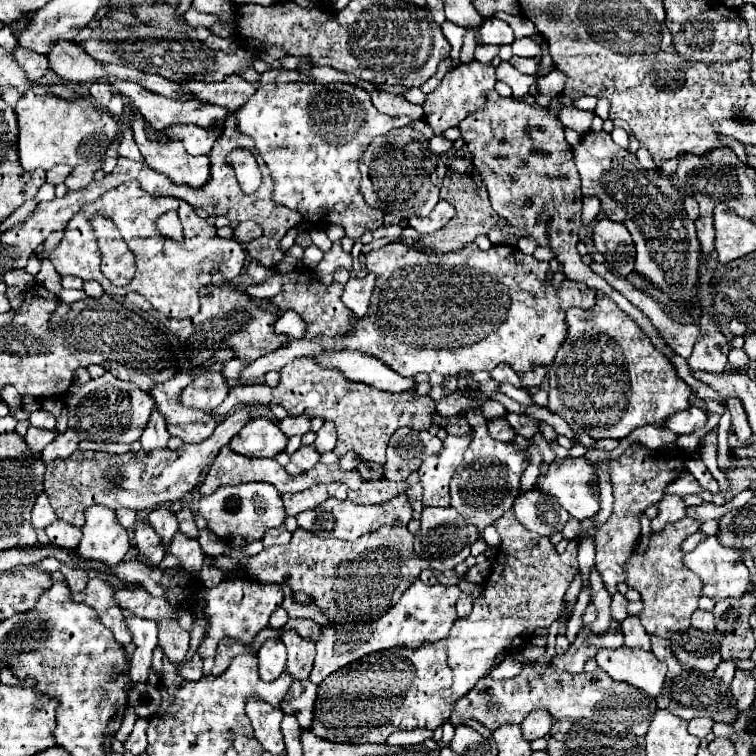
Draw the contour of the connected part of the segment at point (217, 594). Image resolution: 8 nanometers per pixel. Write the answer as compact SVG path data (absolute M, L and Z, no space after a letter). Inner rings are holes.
M226 578L220 582L220 586L210 588L204 592L204 600L206 600L206 608L204 614L208 618L208 632L204 634L204 640L198 648L198 654L202 658L214 656L216 654L216 646L222 638L232 638L240 644L250 644L252 638L264 628L268 626L268 618L270 614L282 606L284 594L276 584L268 584L268 586L258 586L252 584L250 580L242 580L242 578Z

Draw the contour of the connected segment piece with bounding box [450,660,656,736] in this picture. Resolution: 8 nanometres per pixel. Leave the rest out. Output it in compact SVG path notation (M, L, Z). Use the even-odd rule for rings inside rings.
M530 660L522 664L522 672L512 680L492 680L490 676L480 678L478 684L466 696L456 700L450 714L452 726L466 724L468 720L474 718L476 722L480 722L482 726L494 732L502 724L520 724L520 720L524 720L532 710L546 708L554 722L558 720L578 722L582 718L598 720L598 722L614 722L614 724L624 724L634 734L642 736L654 718L656 710L652 710L650 714L652 696L646 696L646 692L626 682L610 680L610 676L606 676L602 668L596 668L590 674L586 672L570 674L554 668L552 664L542 666L542 674L538 674L536 668L538 664Z

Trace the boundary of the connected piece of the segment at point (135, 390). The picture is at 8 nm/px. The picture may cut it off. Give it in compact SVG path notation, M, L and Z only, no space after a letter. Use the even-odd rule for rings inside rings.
M110 372L88 384L66 392L64 406L68 412L68 428L78 432L80 440L90 442L124 442L130 444L142 436L154 410L154 398L132 382L124 382Z

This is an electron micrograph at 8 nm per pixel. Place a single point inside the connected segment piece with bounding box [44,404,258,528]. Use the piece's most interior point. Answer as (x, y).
(140, 481)

